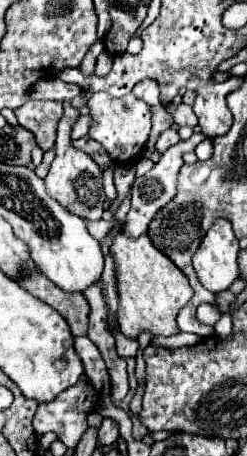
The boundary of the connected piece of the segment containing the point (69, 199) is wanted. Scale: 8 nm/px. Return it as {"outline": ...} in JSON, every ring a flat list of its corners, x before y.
{"outline":[[65,100,63,106,65,106,65,114,59,122,57,142,55,142,57,156,45,176,45,188,47,188,47,194,53,196,57,202,61,202,65,208,69,208,69,212,73,212,77,216,85,216,89,220,99,220,103,214,103,202,105,202,103,170,95,164,95,160,87,152,81,152,73,146,71,130,81,114,75,106,71,106,71,100]]}

